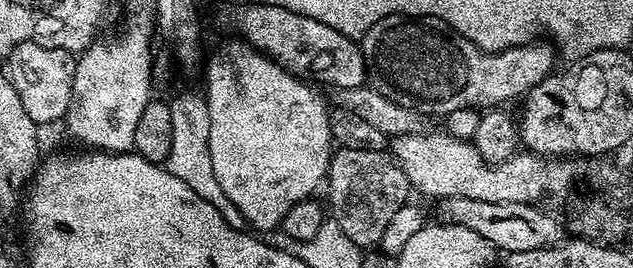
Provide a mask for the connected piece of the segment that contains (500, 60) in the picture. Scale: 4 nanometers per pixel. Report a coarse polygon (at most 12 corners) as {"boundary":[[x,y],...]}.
{"boundary":[[432,16],[359,37],[371,88],[424,118],[519,101],[553,45],[483,52]]}

